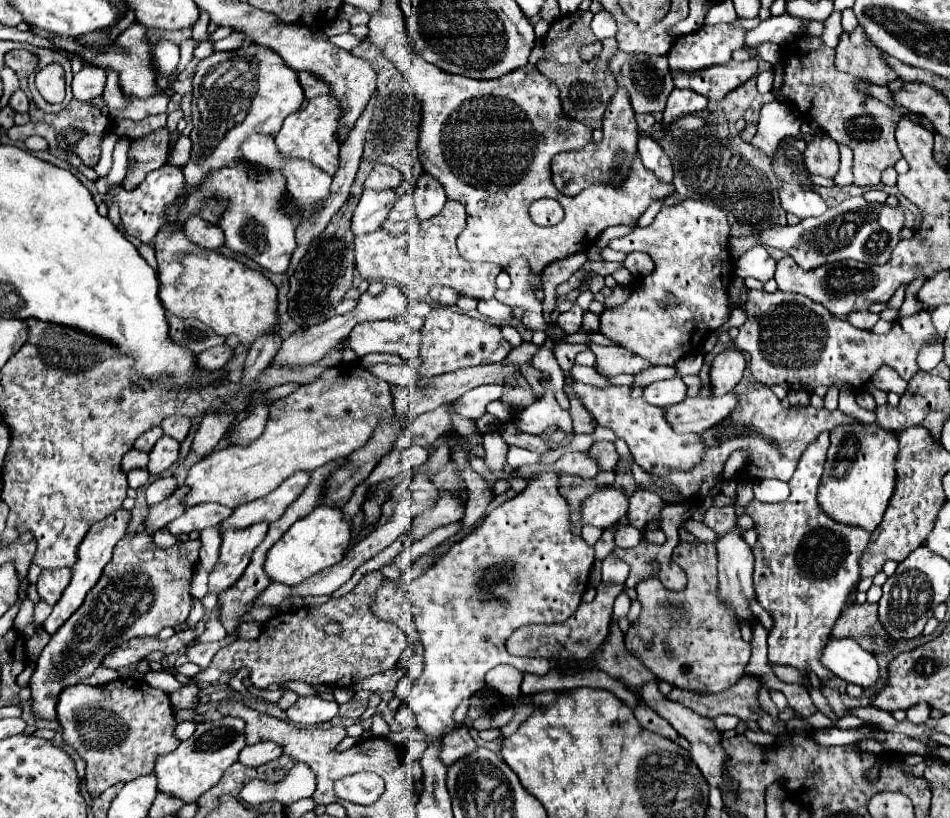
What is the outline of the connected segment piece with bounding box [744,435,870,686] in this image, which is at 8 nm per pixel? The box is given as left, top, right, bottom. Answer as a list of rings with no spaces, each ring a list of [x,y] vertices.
[[[820,435],[812,447],[802,455],[792,479],[790,479],[790,497],[784,503],[748,503],[746,515],[752,517],[758,541],[752,547],[756,565],[754,565],[754,587],[758,603],[774,617],[774,629],[768,635],[768,663],[770,665],[789,665],[798,670],[814,672],[822,684],[835,677],[827,669],[820,665],[818,653],[826,643],[828,633],[832,631],[838,615],[842,613],[846,599],[852,591],[852,587],[858,583],[858,559],[868,545],[870,533],[866,533],[860,527],[848,527],[842,523],[836,523],[824,511],[820,511],[816,503],[816,487],[820,483],[820,475],[824,470],[826,462],[826,451],[828,451],[828,435]]]

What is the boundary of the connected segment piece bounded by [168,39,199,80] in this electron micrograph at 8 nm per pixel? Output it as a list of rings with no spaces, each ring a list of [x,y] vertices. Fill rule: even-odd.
[[[195,39],[184,40],[179,45],[180,47],[180,61],[175,72],[169,76],[169,80],[176,79],[179,74],[185,69],[186,64],[193,59],[193,51],[198,45]]]

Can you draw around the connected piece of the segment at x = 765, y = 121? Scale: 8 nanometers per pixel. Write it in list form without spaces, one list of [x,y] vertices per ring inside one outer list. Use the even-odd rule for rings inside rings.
[[[778,101],[768,103],[760,111],[758,131],[752,139],[752,145],[756,149],[762,149],[764,153],[772,155],[774,147],[784,137],[798,137],[800,135],[800,125],[802,125],[800,115],[792,115],[786,105],[778,103]]]

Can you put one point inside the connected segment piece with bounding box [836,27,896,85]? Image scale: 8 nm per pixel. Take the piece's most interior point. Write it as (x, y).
(863, 62)

